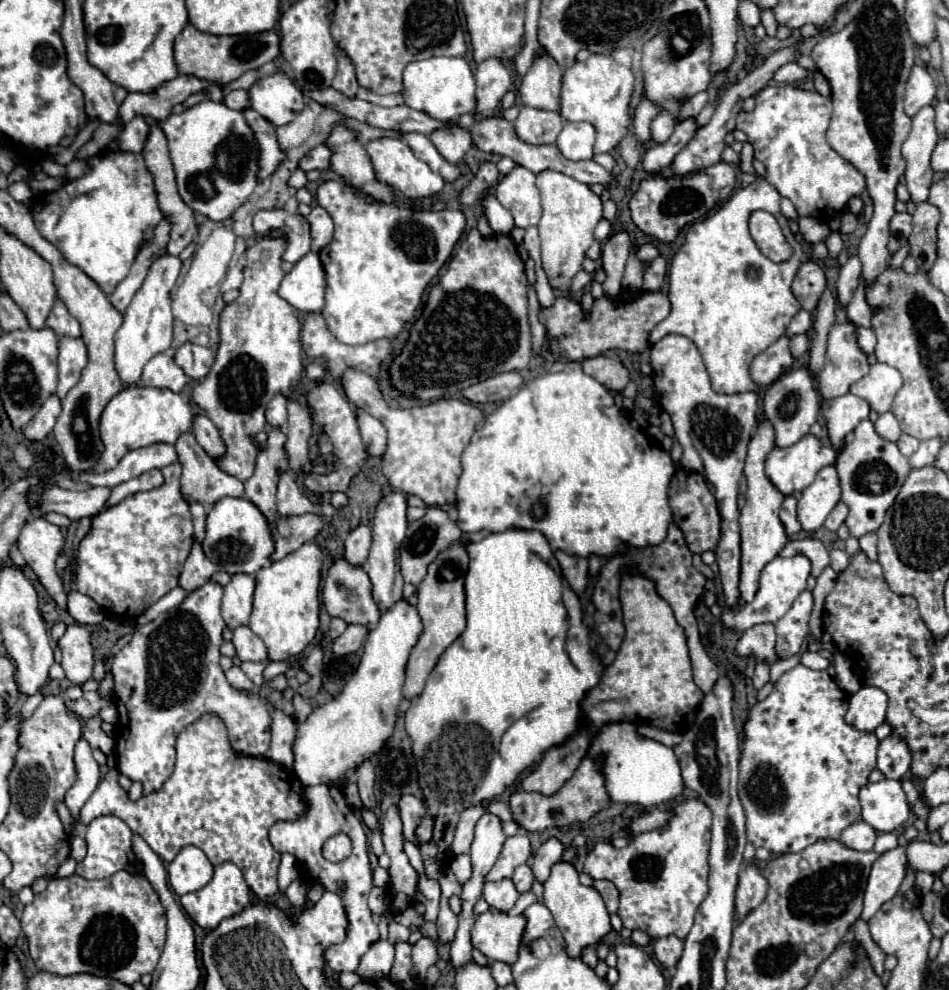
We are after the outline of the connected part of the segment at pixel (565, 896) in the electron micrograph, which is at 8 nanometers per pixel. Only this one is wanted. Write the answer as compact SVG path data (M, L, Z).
M560 861L552 867L552 873L550 873L548 881L544 883L542 903L552 911L554 921L566 939L566 951L570 957L580 957L582 951L590 945L598 947L600 941L612 931L610 917L608 917L608 911L606 911L606 905L600 897L600 893L592 887L580 885L578 871L570 863Z

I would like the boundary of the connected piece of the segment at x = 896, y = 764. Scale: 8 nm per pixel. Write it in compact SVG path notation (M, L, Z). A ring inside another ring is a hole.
M886 737L878 747L878 769L884 773L886 779L902 779L910 771L912 755L908 745L896 737Z

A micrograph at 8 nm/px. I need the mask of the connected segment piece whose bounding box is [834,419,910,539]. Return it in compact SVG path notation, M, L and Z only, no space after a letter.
M864 419L854 429L854 441L846 443L834 463L840 479L842 501L848 505L850 513L846 517L846 525L852 537L862 537L870 531L878 531L884 521L886 509L894 503L904 479L910 473L908 459L898 451L896 443L884 441L876 431L870 419Z

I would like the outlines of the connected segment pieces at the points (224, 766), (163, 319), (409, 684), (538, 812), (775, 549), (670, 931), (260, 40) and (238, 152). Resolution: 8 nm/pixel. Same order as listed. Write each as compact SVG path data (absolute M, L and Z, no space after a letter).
M216 713L202 715L178 735L174 773L158 791L130 801L128 793L118 785L118 775L116 769L104 775L82 807L80 823L88 825L100 815L116 815L140 835L162 861L170 863L182 847L196 845L206 853L212 865L224 861L234 863L258 899L278 893L276 873L280 853L274 857L268 829L276 821L298 819L306 811L304 785L296 773L292 773L290 785L290 771L270 759L246 757L234 751L226 725Z
M166 251L160 253L152 261L140 291L134 295L130 307L124 313L124 321L122 321L120 329L114 335L114 345L116 345L114 367L116 367L116 373L120 375L120 379L126 387L136 385L140 381L142 367L148 363L148 359L152 359L154 355L166 351L172 343L170 291L176 285L176 279L180 275L180 267L182 267L182 261L178 257L166 253Z
M456 541L428 565L428 573L418 585L418 615L422 619L422 635L412 649L406 665L406 683L404 683L404 697L412 699L420 695L424 689L426 677L430 675L432 667L436 665L438 657L446 651L446 647L464 631L466 627L466 611L464 611L464 577L468 571L468 551L466 541Z
M586 757L584 763L576 769L576 775L564 783L564 787L552 795L536 795L536 793L514 793L510 797L510 811L512 819L518 823L520 829L526 831L544 831L550 827L568 827L576 823L584 823L592 819L596 813L610 807L610 795L606 791L606 777L600 769L600 761L596 757Z
M764 419L756 435L752 437L748 445L748 457L744 465L744 475L747 480L746 505L740 511L740 537L742 537L742 567L740 567L740 601L750 603L758 591L758 575L764 569L768 561L772 561L782 547L788 543L788 535L784 531L784 525L780 523L778 511L784 501L784 495L768 481L764 473L764 461L766 455L774 449L774 435L772 435L772 425Z
M688 799L674 805L674 817L664 825L662 829L640 833L632 837L630 845L624 849L616 849L610 843L596 843L596 847L588 853L584 863L584 873L592 879L608 879L616 885L620 893L620 919L622 925L628 929L640 929L650 935L650 943L654 943L660 937L676 935L680 939L686 939L688 931L692 929L694 915L698 911L698 905L708 895L708 847L710 847L710 825L712 825L712 813L700 799Z
M186 25L174 43L174 59L182 75L216 79L216 83L220 85L238 79L250 69L260 69L264 63L274 61L278 55L280 37L274 31L262 31L254 35L210 35L198 31L194 25Z
M202 101L180 115L170 115L164 121L148 119L158 125L170 149L170 159L176 171L176 183L182 201L200 215L212 221L224 221L246 203L258 185L258 143L254 131L242 111L228 109L224 103Z

